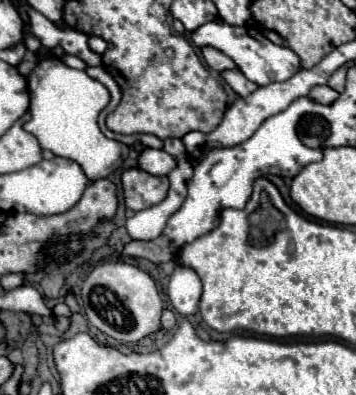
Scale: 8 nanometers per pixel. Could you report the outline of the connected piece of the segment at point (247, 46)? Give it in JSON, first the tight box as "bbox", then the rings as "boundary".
{"bbox":[191,20,301,86],"boundary":[[[217,20],[217,22],[207,22],[207,24],[199,26],[191,38],[195,44],[209,44],[209,46],[221,50],[223,54],[227,54],[235,62],[235,66],[247,76],[247,80],[251,80],[259,86],[265,86],[271,82],[285,82],[301,68],[299,56],[291,48],[271,44],[257,28],[229,26],[229,24]]]}

